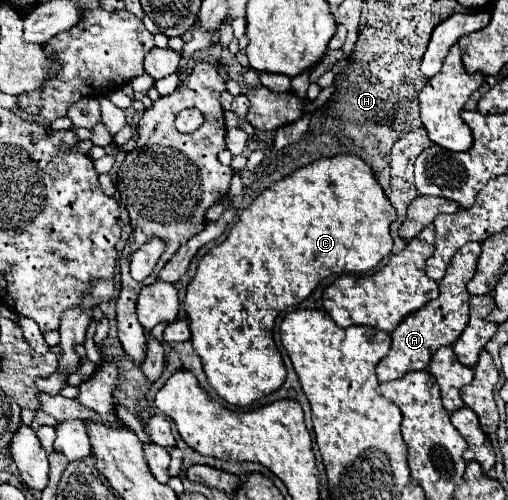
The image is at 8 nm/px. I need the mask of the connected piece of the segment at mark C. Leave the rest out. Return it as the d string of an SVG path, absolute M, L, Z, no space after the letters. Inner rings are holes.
M337 154L333 158L320 158L315 162L303 166L297 170L297 174L289 174L285 176L283 180L275 182L273 186L269 186L267 190L263 190L249 208L245 208L237 220L237 224L231 228L229 236L213 246L199 262L197 266L197 272L193 276L193 280L189 282L187 286L187 296L185 296L185 312L187 312L187 318L189 318L189 328L191 328L191 342L193 342L193 348L197 350L197 354L201 356L203 360L203 370L207 374L207 380L209 384L213 386L213 390L229 404L233 406L249 406L253 404L255 400L261 400L263 396L275 392L283 382L285 382L285 364L281 360L281 354L275 346L275 340L273 340L273 326L275 326L275 318L287 310L289 306L295 306L299 304L301 300L305 300L319 284L321 280L325 280L327 276L333 276L333 274L347 274L347 272L369 272L371 268L375 268L393 248L393 238L389 234L389 224L397 218L395 214L395 208L393 204L389 202L389 198L385 196L383 188L379 186L379 182L375 180L369 164L365 164L359 156L351 156L351 154Z

